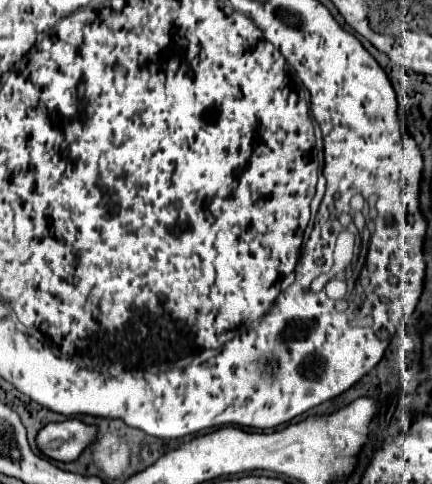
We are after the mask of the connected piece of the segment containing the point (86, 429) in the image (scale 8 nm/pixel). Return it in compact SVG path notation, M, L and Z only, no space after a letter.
M67 419L63 423L49 423L45 425L39 435L37 443L39 449L55 461L75 461L83 449L89 447L97 439L97 427L87 425L79 419Z

